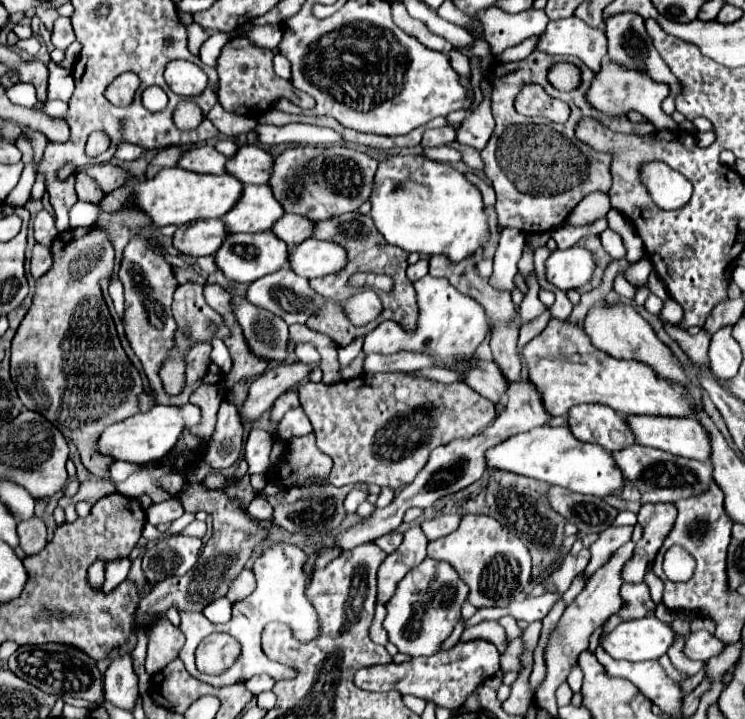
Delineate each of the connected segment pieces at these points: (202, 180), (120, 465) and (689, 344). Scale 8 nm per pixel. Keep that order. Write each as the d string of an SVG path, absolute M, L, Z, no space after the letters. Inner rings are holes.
M179 166L161 170L155 178L141 182L131 188L117 188L111 194L103 198L103 210L105 212L117 212L127 202L135 202L139 208L143 208L155 226L167 226L167 224L189 224L199 218L221 218L227 214L237 200L243 194L243 184L231 176L231 174L197 174L183 170Z
M113 462L111 464L111 478L113 482L123 482L127 480L133 472L139 472L143 468L143 464L129 464L129 462Z
M665 322L665 330L669 332L669 336L673 340L679 342L679 346L685 350L685 354L691 360L695 360L697 364L701 364L703 368L707 368L707 362L709 362L709 358L707 358L707 346L709 346L709 338L711 336L709 336L709 332L705 328L701 328L701 332L697 336L689 336L685 330L681 330L681 328Z

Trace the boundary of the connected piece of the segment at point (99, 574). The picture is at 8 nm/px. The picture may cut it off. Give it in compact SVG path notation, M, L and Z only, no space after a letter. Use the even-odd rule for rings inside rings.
M95 562L91 568L89 568L89 582L99 588L105 580L105 564L103 562Z

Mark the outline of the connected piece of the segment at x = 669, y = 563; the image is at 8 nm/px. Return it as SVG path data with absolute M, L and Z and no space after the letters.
M671 546L665 554L663 570L671 582L685 582L695 572L695 560L689 556L689 552L685 552L685 548Z

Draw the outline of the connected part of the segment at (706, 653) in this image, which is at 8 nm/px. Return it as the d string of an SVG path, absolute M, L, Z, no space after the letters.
M707 630L693 632L685 642L685 654L693 660L707 662L711 656L717 656L727 644L723 640L717 640L717 636L709 634Z

